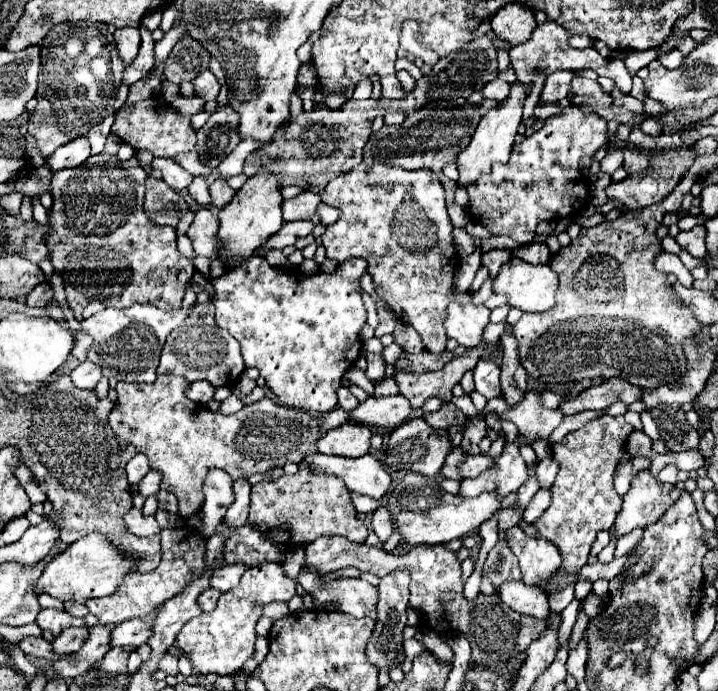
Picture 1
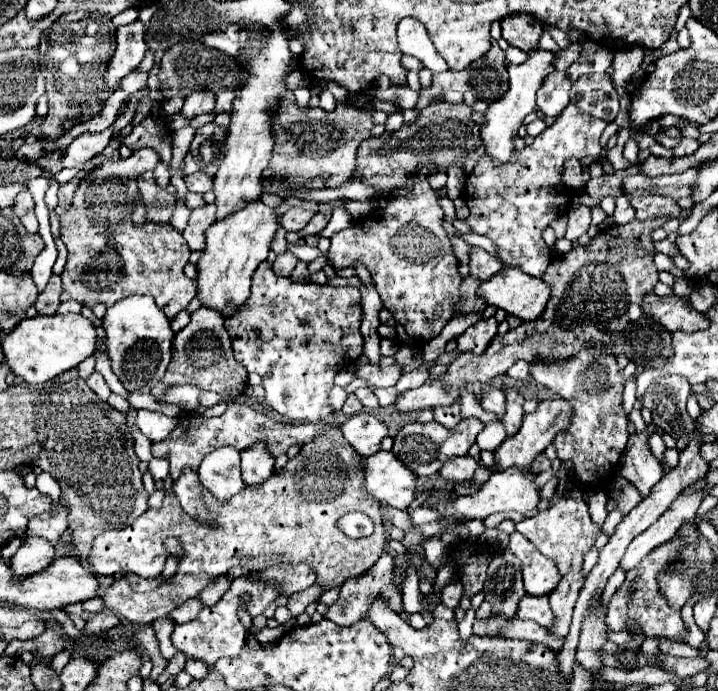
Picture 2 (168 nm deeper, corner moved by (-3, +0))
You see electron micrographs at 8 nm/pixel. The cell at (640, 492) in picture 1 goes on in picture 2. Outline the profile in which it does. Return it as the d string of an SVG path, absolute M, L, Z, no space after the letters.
M646 427L644 433L634 433L628 439L628 447L622 455L618 475L628 479L638 491L640 497L648 497L650 489L662 479L664 469L660 461L650 453L648 437L652 435L652 427Z

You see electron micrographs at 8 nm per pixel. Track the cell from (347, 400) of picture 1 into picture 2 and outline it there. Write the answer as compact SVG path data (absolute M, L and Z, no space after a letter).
M334 387L334 389L330 391L330 401L332 401L334 411L340 411L340 409L342 409L346 397L348 397L348 391L346 391L344 387Z

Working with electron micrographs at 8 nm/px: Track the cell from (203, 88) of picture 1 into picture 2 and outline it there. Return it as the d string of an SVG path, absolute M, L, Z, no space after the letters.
M192 91L186 101L184 101L184 107L182 107L182 113L186 117L196 117L200 113L210 113L214 111L214 105L216 105L216 95L214 93L202 93L202 91Z

